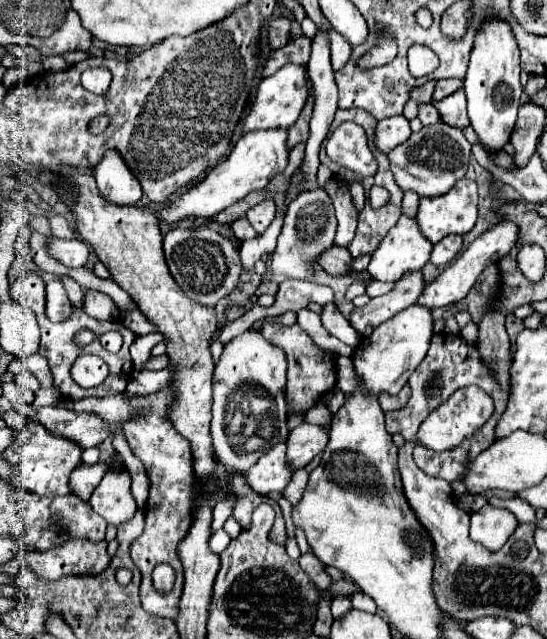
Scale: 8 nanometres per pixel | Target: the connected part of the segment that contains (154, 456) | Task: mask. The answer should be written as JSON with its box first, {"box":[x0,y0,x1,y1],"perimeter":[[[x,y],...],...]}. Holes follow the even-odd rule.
{"box":[58,386,202,620],"perimeter":[[[168,386],[160,392],[146,394],[146,396],[128,396],[126,392],[122,392],[122,394],[104,396],[104,398],[84,398],[78,402],[60,402],[58,404],[60,408],[68,408],[68,410],[96,412],[102,418],[106,418],[108,422],[120,422],[120,420],[126,422],[134,406],[140,406],[146,410],[146,414],[142,418],[124,424],[124,436],[128,440],[128,446],[142,460],[142,464],[146,466],[146,472],[150,476],[150,482],[152,482],[150,498],[146,502],[146,530],[132,544],[130,554],[132,554],[134,564],[142,572],[140,602],[142,602],[144,610],[150,614],[162,616],[162,618],[170,618],[170,620],[174,620],[178,616],[178,602],[180,602],[180,594],[184,588],[184,568],[178,558],[178,544],[188,534],[188,530],[192,526],[192,512],[194,512],[196,500],[198,500],[198,496],[202,496],[200,482],[194,476],[190,442],[184,440],[184,436],[180,436],[180,432],[176,432],[176,428],[168,422],[168,410],[172,408],[172,402],[174,402],[174,390],[172,390],[172,386]],[[160,562],[166,562],[176,570],[176,584],[174,584],[172,592],[168,592],[168,594],[160,594],[152,586],[152,570]]]}

